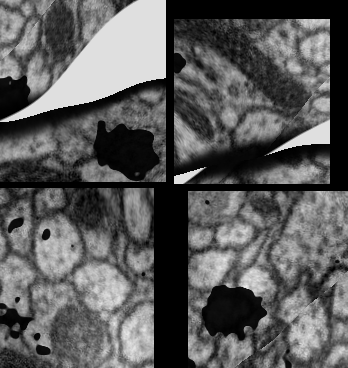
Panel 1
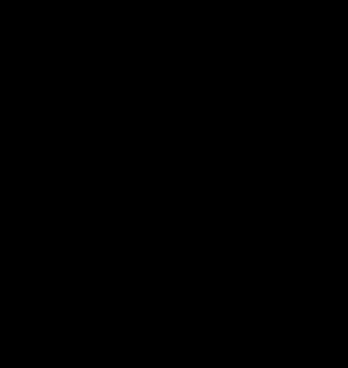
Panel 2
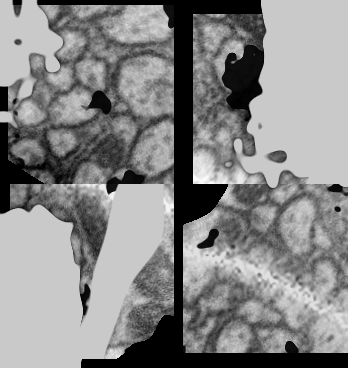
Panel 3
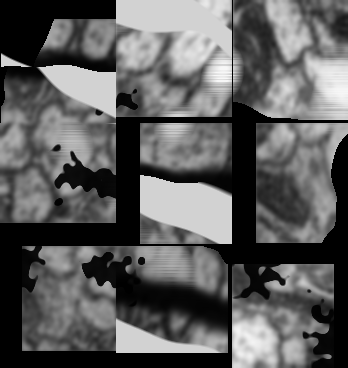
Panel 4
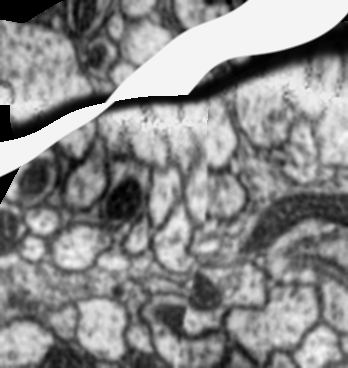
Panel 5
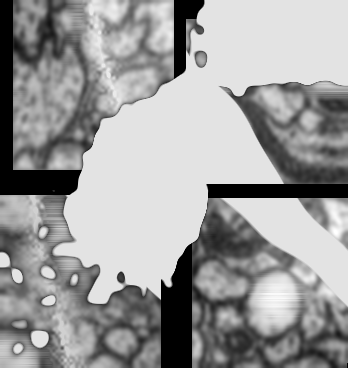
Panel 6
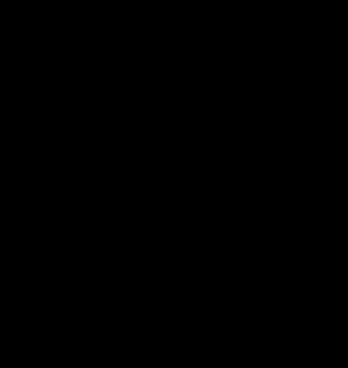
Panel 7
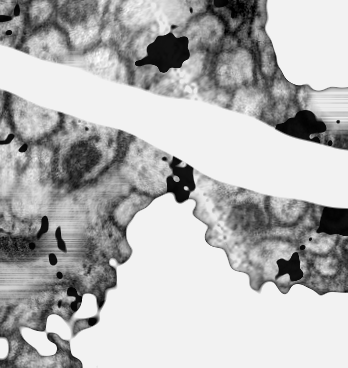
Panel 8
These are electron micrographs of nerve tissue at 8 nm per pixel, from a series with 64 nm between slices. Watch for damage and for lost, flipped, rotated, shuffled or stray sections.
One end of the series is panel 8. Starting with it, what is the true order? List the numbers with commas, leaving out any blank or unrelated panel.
8, 5, 3, 1, 6, 4

